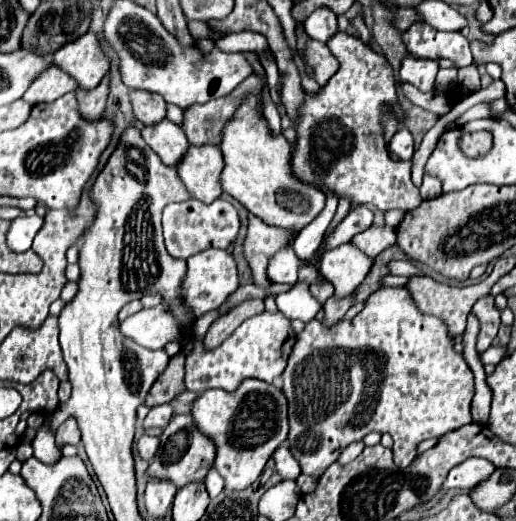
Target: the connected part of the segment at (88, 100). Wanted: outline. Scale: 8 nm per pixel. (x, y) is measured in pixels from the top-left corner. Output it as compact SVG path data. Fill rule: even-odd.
M109 75L103 77L103 81L95 89L77 89L77 101L79 101L79 111L87 119L99 119L101 113L105 111L109 95Z

